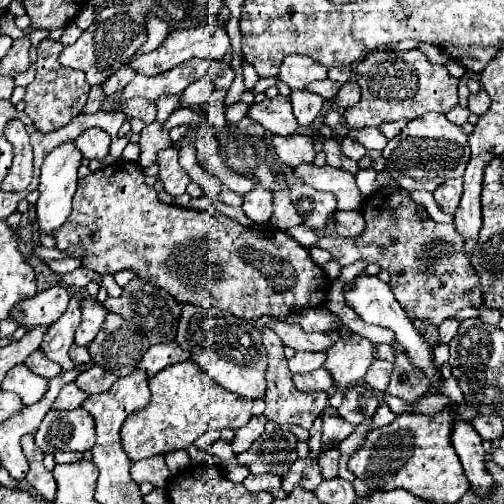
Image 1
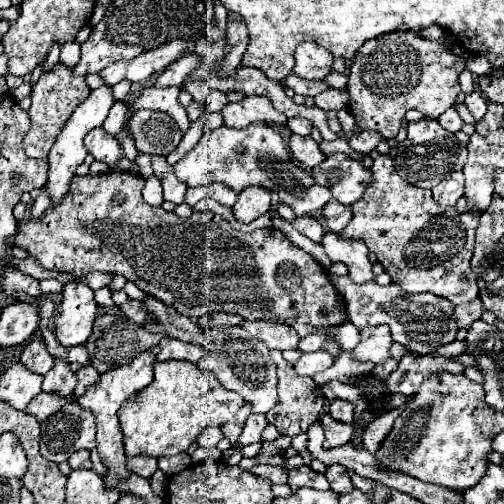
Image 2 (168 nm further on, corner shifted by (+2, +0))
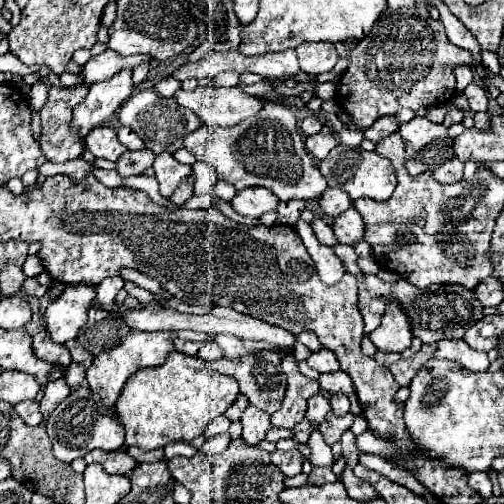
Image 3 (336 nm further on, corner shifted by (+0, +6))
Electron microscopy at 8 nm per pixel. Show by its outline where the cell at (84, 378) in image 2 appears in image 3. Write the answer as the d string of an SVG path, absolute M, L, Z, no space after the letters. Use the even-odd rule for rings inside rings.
M72 362L72 364L68 366L64 378L66 378L66 384L68 384L70 388L80 386L80 382L82 382L84 376L86 376L86 366L88 366L88 364L80 364L80 362Z

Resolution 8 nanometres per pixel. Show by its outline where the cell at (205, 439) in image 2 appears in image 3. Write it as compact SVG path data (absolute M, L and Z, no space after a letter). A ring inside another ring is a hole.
M222 414L222 416L214 418L214 420L208 424L208 428L206 428L206 436L210 438L210 436L216 436L216 434L222 434L222 432L228 430L228 426L230 426L230 420Z

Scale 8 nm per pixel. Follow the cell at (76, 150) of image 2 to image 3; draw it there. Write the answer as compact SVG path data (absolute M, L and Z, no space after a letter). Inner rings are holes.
M120 70L112 78L92 84L86 100L74 108L74 130L84 138L94 126L108 120L118 110L118 106L130 98L132 90L132 70Z

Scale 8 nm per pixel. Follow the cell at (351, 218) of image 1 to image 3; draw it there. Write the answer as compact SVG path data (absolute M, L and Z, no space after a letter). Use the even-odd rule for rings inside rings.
M326 188L326 194L320 196L320 208L322 208L328 216L338 216L338 214L342 214L350 204L352 204L352 200L350 200L348 194L342 192L340 188Z

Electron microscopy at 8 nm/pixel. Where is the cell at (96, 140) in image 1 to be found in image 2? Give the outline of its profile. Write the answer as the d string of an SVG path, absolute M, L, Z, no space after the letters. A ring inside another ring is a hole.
M96 128L96 130L88 132L84 138L84 146L96 160L108 164L110 168L116 166L124 158L124 152L122 152L122 146L118 144L118 140L114 136L110 136L108 132L104 132L104 128Z

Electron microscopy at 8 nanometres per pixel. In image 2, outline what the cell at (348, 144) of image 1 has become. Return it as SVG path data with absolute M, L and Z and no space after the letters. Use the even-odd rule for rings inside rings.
M372 130L358 132L358 134L352 134L348 138L350 148L356 150L356 152L360 152L360 154L370 154L380 142L382 142L382 136L378 132L372 132Z

